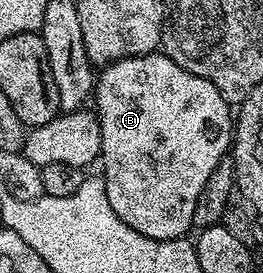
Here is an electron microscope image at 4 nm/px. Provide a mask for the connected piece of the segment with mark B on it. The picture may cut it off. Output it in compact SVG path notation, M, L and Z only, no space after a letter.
M153 52L151 54L139 54L134 58L120 58L117 62L103 67L99 71L94 82L94 109L100 115L100 127L102 128L102 148L100 153L103 161L108 161L108 166L112 169L112 178L108 182L108 199L114 208L114 212L134 232L142 232L142 236L150 236L154 240L170 240L171 238L185 237L188 229L196 222L196 206L200 203L202 192L210 180L210 176L215 170L221 169L224 153L229 153L234 142L234 110L233 107L222 96L220 89L210 80L202 76L194 76L194 72L186 72L174 60L170 60L163 52Z

